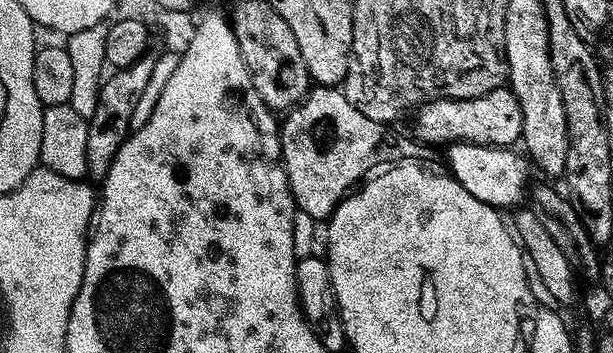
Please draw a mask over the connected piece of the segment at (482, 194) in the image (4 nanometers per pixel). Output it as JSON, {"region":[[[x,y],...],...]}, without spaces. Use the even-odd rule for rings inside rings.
{"region":[[[454,144],[447,149],[448,164],[452,167],[451,175],[478,202],[497,210],[512,208],[516,210],[525,202],[530,192],[528,184],[528,168],[530,164],[523,155],[515,156],[515,151],[502,148],[483,148],[477,144]]]}

